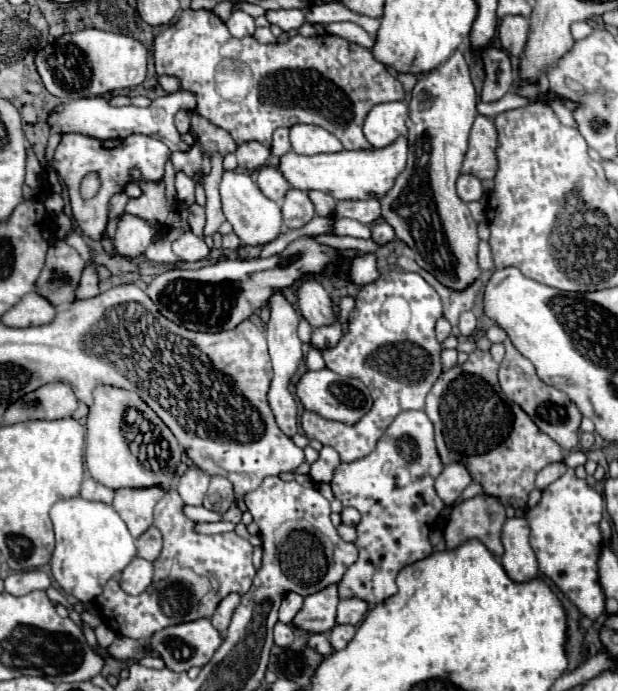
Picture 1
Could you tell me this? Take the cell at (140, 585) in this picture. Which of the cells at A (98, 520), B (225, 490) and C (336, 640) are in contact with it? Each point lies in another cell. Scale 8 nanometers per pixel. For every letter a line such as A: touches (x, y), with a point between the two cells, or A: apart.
A: touches (125, 566)
B: apart
C: apart

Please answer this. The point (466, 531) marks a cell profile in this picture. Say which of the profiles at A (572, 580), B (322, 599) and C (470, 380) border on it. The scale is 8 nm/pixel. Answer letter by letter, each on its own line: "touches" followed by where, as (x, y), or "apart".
A: apart
B: apart
C: touches (495, 497)

